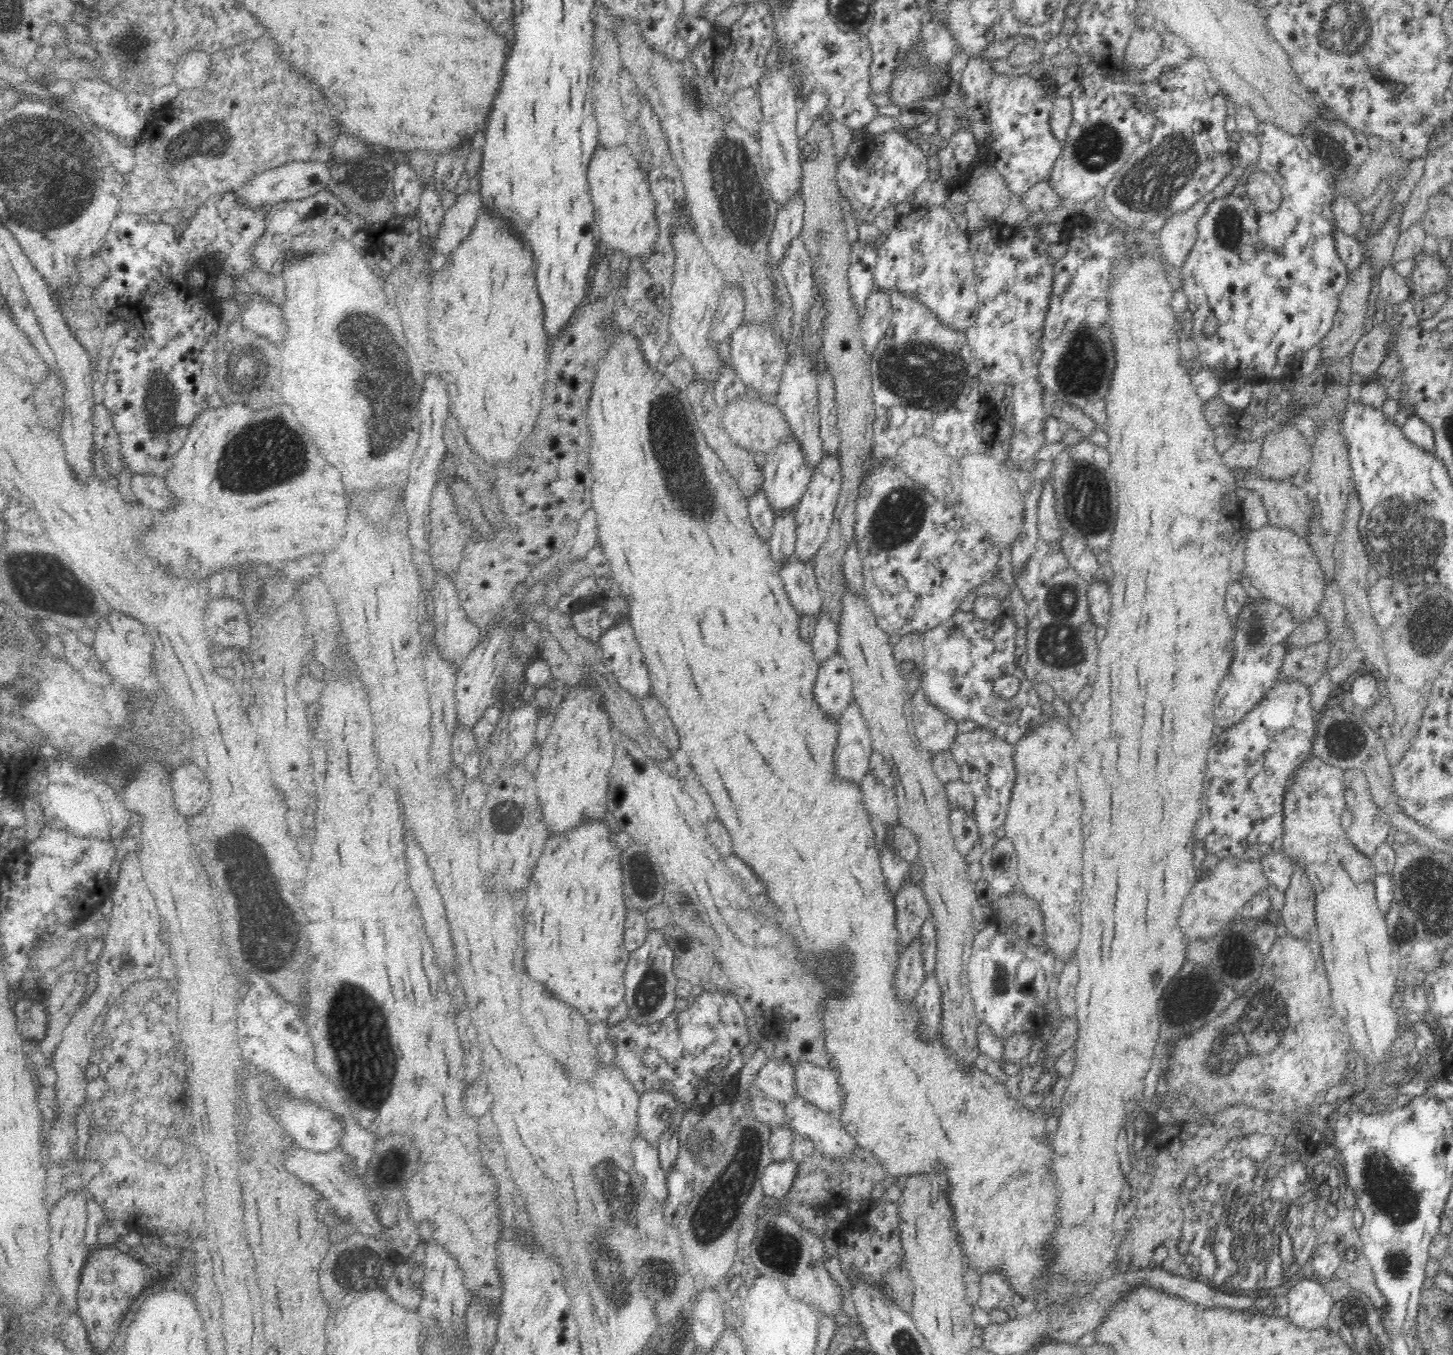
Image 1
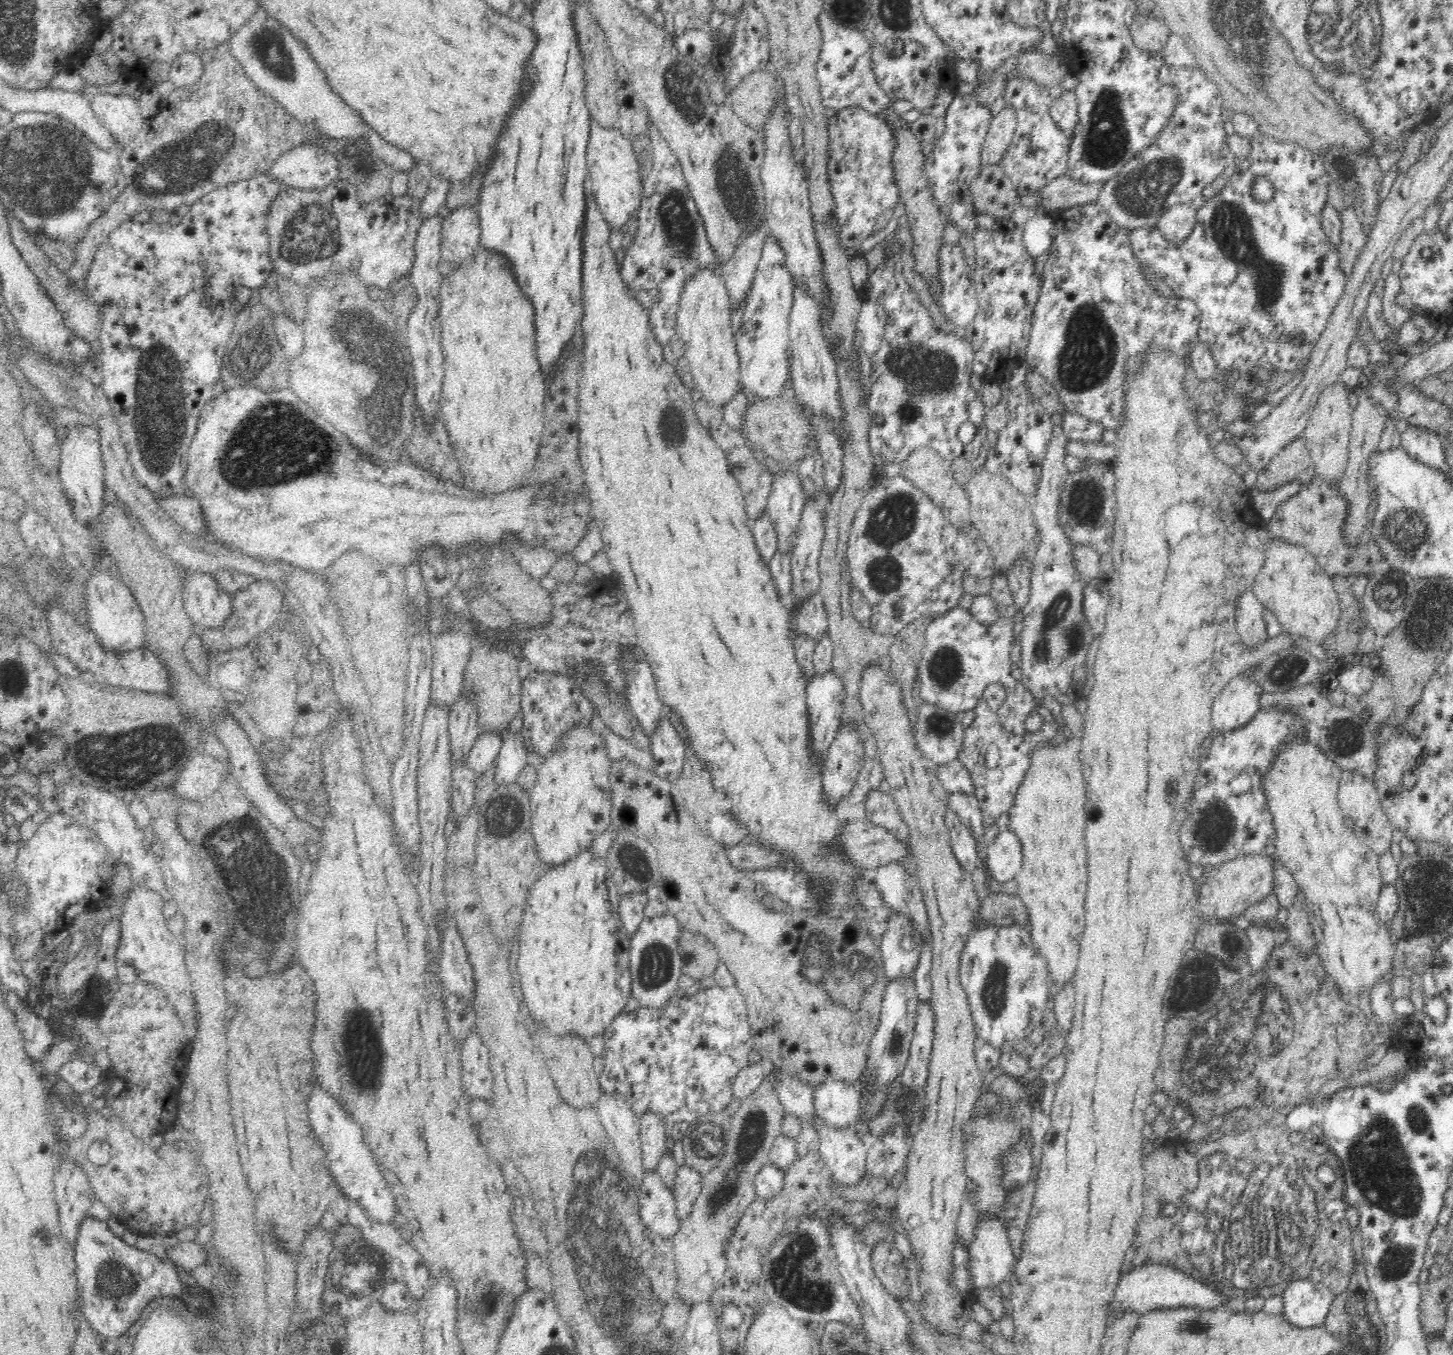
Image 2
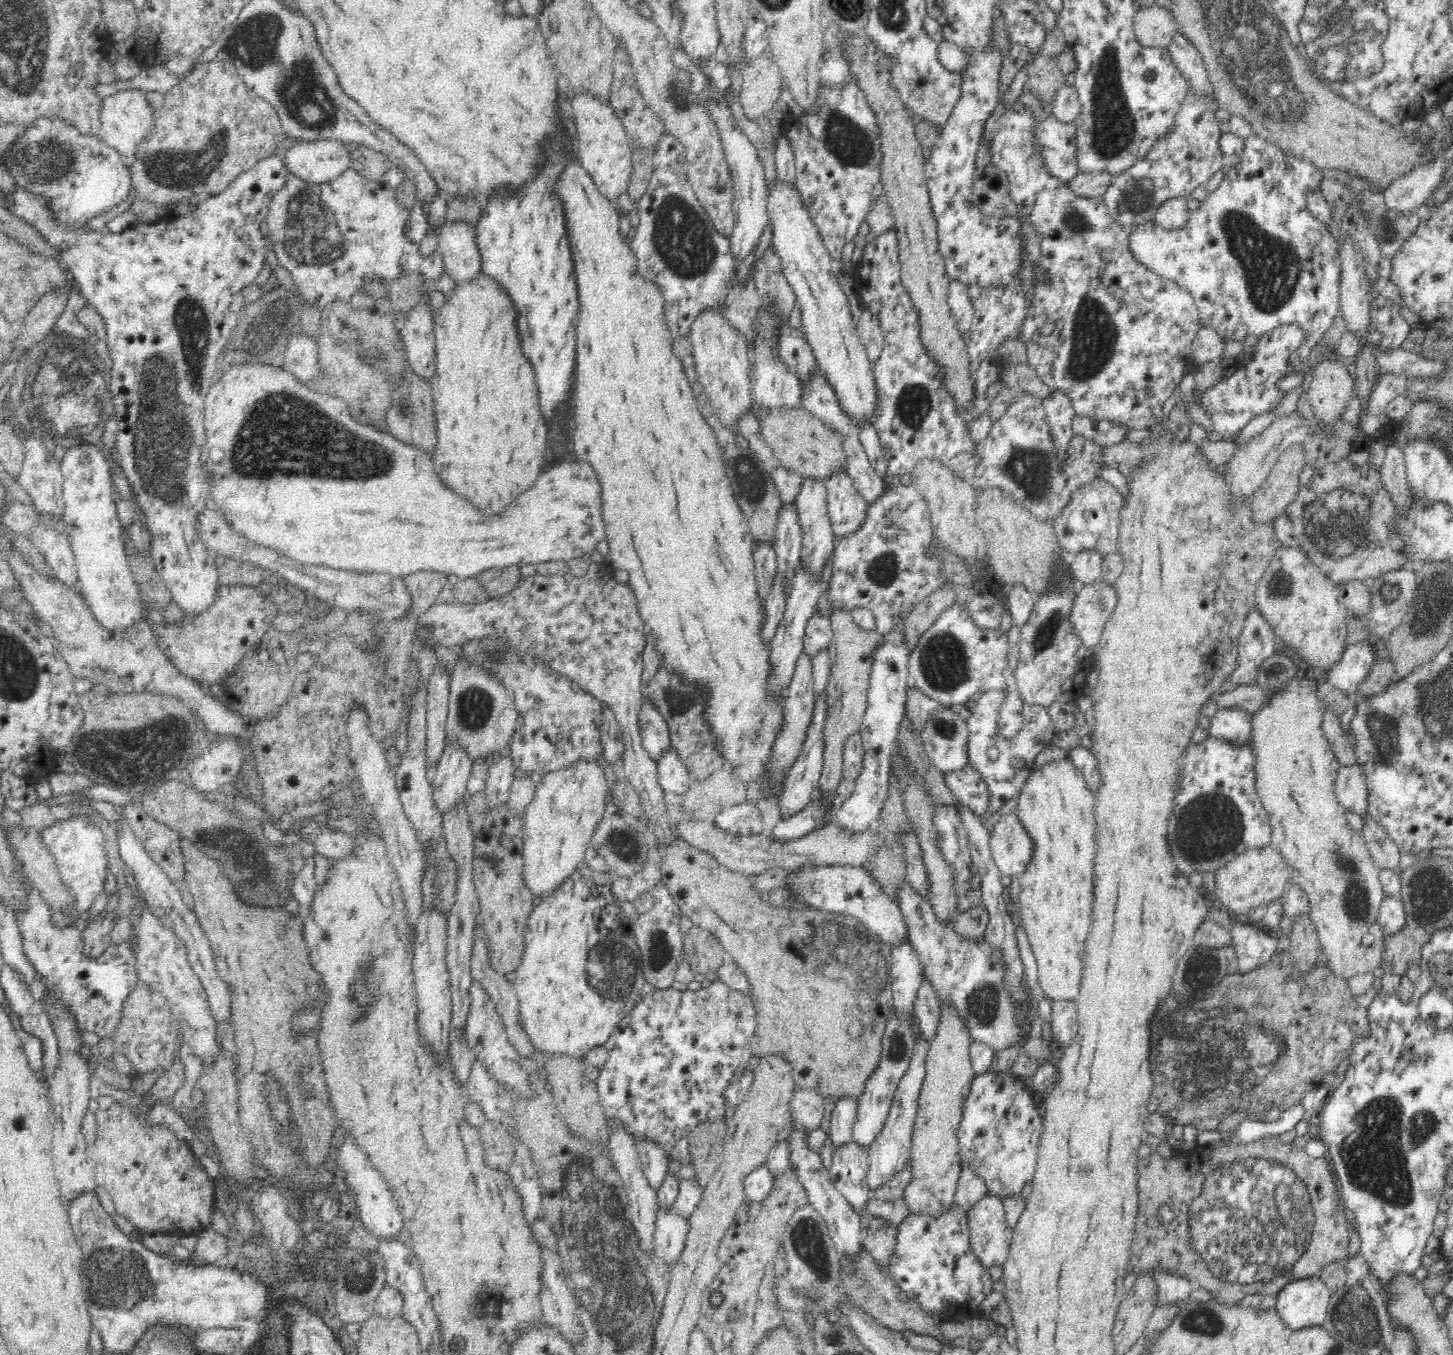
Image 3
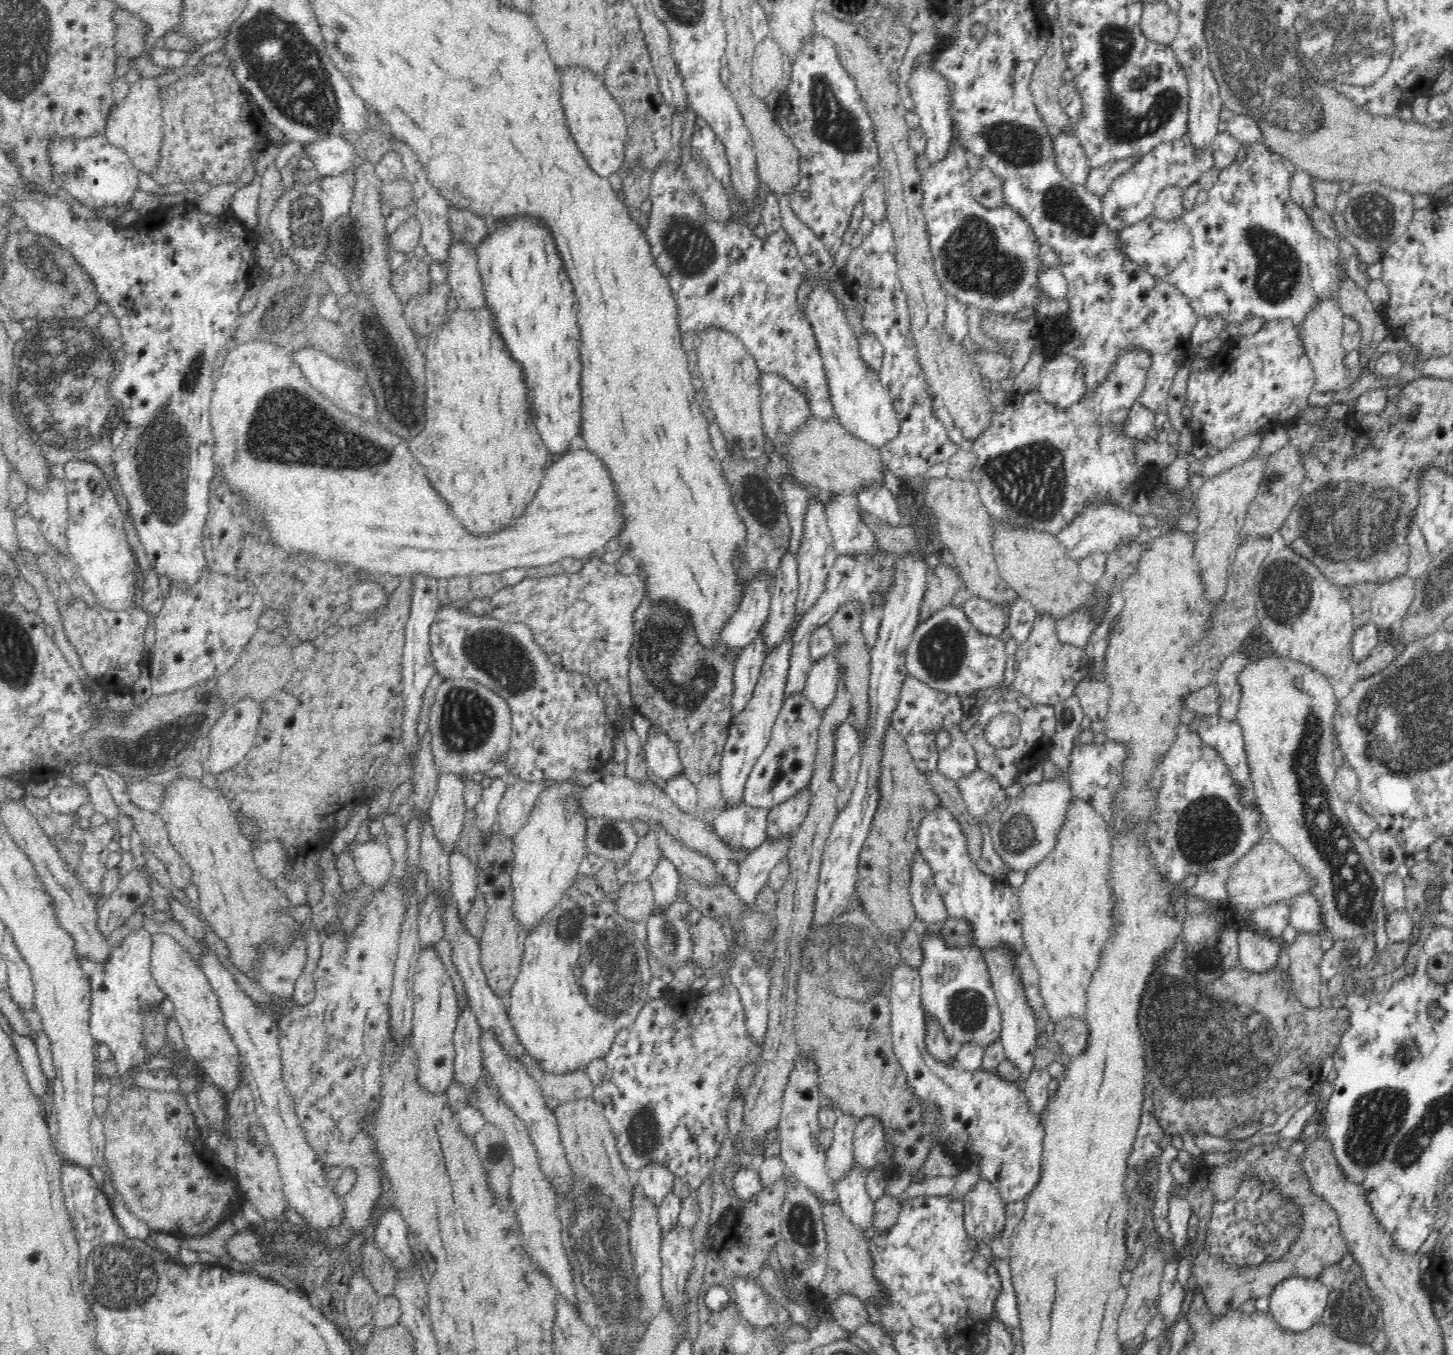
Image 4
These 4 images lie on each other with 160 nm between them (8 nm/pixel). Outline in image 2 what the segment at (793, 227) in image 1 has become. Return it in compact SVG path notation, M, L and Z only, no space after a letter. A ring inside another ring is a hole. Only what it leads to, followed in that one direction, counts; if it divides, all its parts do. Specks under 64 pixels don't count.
M768 233L740 327L734 333L740 359L741 384L745 391L760 399L780 397L784 382L791 375L786 350L790 345L789 314L793 305L794 284L784 263L785 259L784 249L776 241L776 237Z

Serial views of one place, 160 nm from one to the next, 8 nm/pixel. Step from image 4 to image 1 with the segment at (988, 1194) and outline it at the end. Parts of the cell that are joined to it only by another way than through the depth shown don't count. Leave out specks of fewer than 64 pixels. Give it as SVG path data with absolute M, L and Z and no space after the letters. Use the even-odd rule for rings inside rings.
M984 1272L979 1282L980 1295L973 1300L976 1308L988 1313L991 1310L1013 1311L1018 1304L1003 1272Z

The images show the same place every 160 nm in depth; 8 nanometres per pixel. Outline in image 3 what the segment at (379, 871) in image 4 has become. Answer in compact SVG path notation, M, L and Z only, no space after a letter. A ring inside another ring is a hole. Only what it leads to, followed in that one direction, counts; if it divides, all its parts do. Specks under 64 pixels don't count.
M314 820L306 822L304 828L298 826L298 834L301 838L308 838L314 845L315 852L326 858L335 860L353 855L355 840L352 835L320 826Z

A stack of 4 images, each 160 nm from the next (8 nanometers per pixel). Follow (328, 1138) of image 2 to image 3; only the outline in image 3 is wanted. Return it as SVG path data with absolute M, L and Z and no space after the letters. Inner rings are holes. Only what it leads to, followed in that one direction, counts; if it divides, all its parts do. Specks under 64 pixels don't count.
M347 1136L343 1138L340 1151L334 1155L336 1155L337 1166L342 1172L346 1173L348 1196L356 1204L358 1220L362 1221L363 1226L376 1236L378 1240L397 1237L400 1230L404 1228L399 1204L387 1181L379 1179L379 1174L371 1163L368 1153L357 1146L352 1136Z

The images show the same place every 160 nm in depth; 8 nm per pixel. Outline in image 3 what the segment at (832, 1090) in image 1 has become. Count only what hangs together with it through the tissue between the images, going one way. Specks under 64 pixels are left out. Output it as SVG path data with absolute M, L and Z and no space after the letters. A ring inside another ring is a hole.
M838 1097L830 1114L830 1138L839 1147L853 1141L853 1126L857 1117L857 1099Z

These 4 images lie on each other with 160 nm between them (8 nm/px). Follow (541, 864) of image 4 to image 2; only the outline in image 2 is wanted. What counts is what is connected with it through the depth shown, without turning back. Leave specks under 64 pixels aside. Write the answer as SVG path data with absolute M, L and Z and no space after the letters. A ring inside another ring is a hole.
M582 724L576 725L575 727L574 730L564 732L564 736L560 736L559 751L554 751L552 756L544 760L541 767L537 770L537 780L533 786L533 790L528 792L529 808L531 810L531 820L529 821L529 824L533 826L531 832L534 836L534 840L536 840L536 842L534 842L536 852L538 853L538 856L540 856L542 864L545 867L557 867L559 864L570 860L573 856L576 856L576 853L585 849L586 846L590 847L592 840L612 825L611 810L613 806L611 805L611 791L609 790L611 784L609 774L612 772L612 767L610 766L610 760L608 758L608 747L604 746L604 739L602 739L601 736L597 736L593 733L589 724L588 726Z

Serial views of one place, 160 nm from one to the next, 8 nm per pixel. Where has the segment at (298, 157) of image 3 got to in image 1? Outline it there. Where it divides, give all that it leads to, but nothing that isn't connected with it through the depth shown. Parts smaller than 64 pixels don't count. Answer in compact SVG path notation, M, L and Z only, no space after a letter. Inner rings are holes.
M331 160L325 161L288 161L256 175L244 188L242 198L256 207L272 207L280 201L306 199L328 186L331 179L329 167Z

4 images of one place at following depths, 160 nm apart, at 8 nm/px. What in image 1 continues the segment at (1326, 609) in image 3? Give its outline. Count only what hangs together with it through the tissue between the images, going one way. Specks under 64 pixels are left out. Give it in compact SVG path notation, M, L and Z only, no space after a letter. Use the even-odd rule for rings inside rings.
M1252 530L1248 545L1245 546L1244 556L1245 568L1244 574L1246 580L1252 584L1251 590L1262 593L1269 602L1276 603L1278 606L1286 607L1298 624L1304 624L1308 620L1320 617L1319 606L1324 600L1324 586L1326 586L1325 572L1319 567L1311 544L1307 542L1306 537L1300 537L1292 530L1288 530L1288 542L1268 542L1260 540L1260 532ZM1292 547L1306 547L1306 556L1284 556L1278 554L1278 550L1290 550Z

